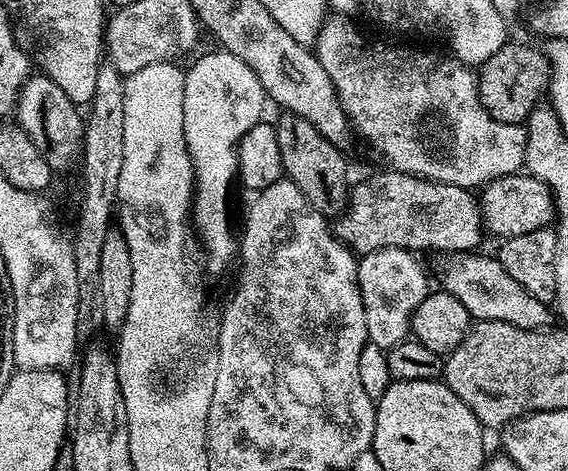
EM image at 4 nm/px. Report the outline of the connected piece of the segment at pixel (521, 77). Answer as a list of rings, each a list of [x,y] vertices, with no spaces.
[[[505,44],[477,69],[480,103],[490,117],[506,125],[524,122],[542,98],[539,96],[547,93],[550,81],[551,65],[546,57],[538,48],[530,49],[527,45]]]

